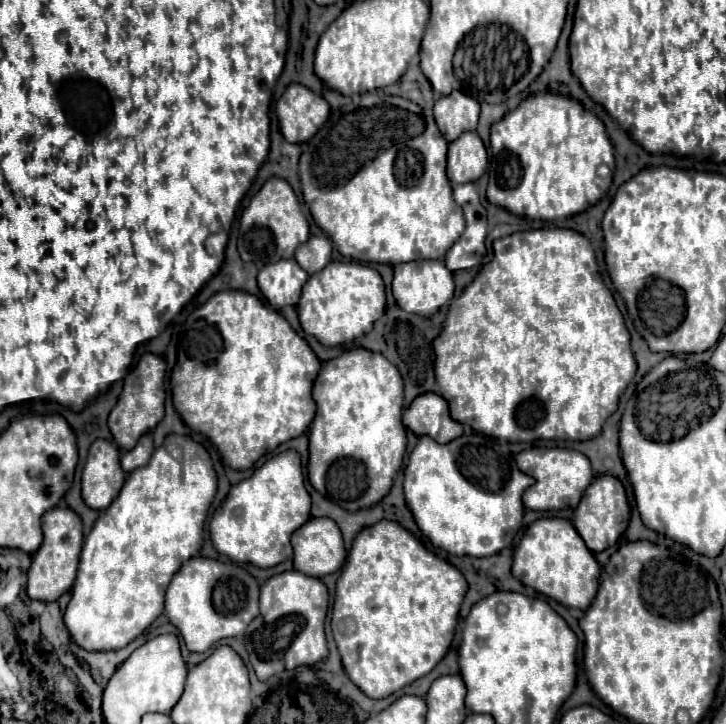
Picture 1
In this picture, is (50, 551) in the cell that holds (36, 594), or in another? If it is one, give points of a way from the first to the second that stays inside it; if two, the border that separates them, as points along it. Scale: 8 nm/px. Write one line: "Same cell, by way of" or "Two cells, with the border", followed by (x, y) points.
Same cell, by way of (49, 572)

